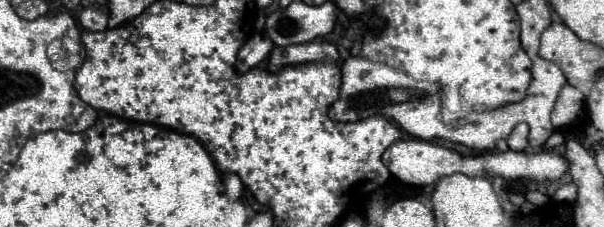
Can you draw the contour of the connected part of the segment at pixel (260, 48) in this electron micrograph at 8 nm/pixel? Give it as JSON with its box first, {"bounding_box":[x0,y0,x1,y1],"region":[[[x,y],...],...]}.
{"bounding_box":[234,32,274,73],"region":[[[257,32],[252,36],[252,39],[238,51],[238,61],[234,65],[234,69],[238,73],[246,73],[252,67],[256,67],[258,63],[262,63],[268,53],[274,49],[274,43],[264,35],[264,33]]]}

